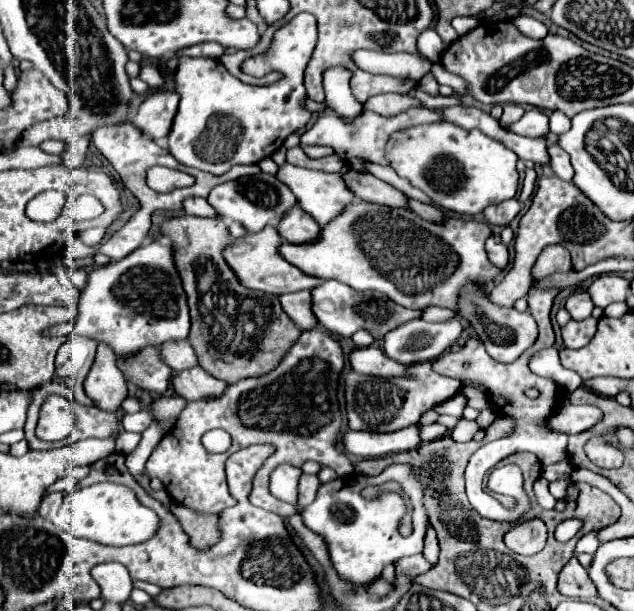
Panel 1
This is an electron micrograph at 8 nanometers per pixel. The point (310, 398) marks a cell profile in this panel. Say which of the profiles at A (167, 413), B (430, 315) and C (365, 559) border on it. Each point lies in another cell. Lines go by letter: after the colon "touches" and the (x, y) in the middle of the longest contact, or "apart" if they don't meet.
A: touches (178, 415)
B: apart
C: touches (345, 476)

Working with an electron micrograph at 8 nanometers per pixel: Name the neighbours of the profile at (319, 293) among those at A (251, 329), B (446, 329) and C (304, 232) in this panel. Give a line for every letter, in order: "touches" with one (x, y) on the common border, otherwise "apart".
A: apart
B: touches (399, 325)
C: apart

